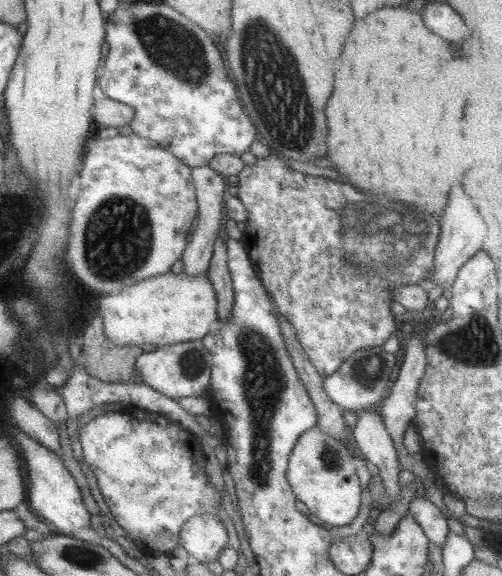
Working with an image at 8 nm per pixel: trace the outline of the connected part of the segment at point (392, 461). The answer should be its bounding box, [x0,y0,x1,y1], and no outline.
[349,410,400,501]

